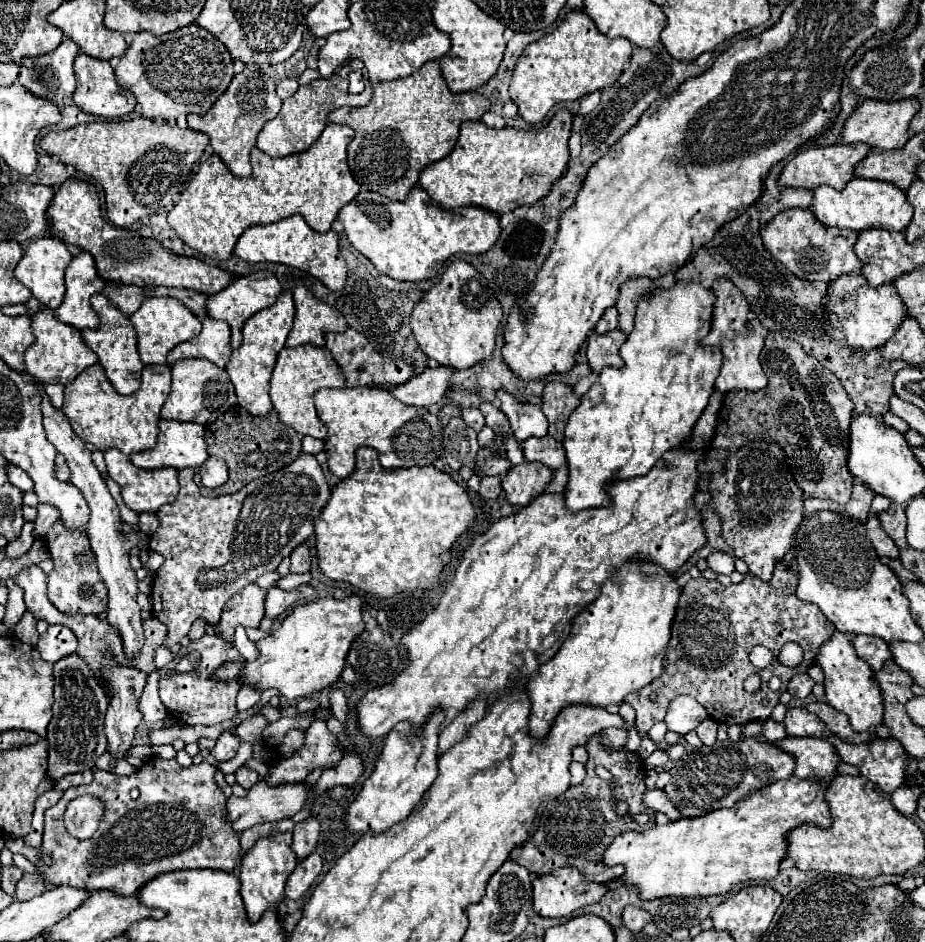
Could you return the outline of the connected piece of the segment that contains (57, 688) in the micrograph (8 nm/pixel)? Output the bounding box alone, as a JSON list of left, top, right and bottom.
[48,653,108,779]

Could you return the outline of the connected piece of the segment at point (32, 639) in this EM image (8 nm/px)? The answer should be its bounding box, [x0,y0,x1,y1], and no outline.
[14,611,40,645]

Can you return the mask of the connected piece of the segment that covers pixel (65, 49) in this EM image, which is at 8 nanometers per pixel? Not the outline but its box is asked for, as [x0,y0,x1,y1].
[20,37,78,109]

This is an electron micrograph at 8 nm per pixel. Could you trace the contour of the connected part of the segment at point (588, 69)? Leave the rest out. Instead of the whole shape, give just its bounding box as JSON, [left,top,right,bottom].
[510,11,632,123]

